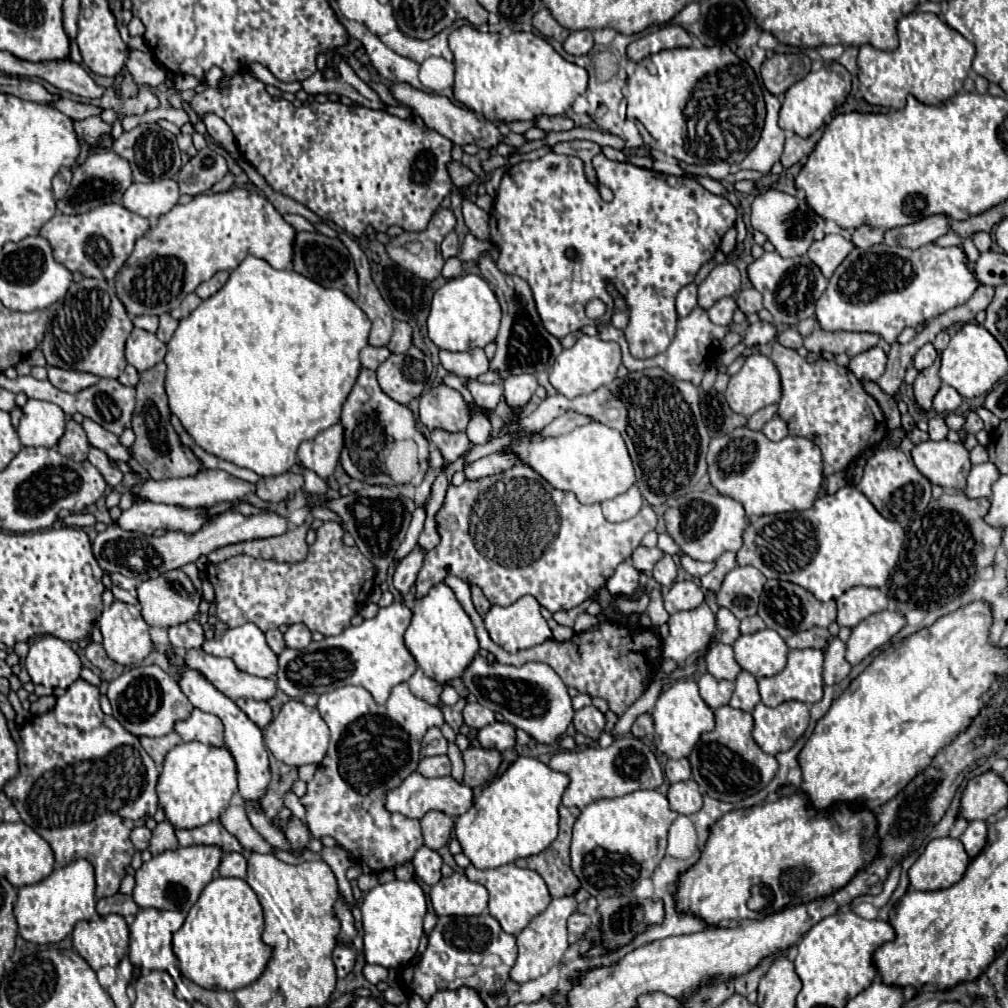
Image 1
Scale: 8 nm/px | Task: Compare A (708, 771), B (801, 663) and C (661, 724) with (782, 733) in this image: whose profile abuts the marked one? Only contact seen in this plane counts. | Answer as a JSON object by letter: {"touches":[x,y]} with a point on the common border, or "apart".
{"A":{"touches":[756,741]},"B":{"touches":[785,701]},"C":"apart"}

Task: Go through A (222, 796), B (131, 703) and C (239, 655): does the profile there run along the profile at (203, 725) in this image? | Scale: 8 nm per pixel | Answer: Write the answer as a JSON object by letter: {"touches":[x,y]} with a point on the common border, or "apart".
{"A":{"touches":[203,743]},"B":{"touches":[182,720]},"C":"apart"}

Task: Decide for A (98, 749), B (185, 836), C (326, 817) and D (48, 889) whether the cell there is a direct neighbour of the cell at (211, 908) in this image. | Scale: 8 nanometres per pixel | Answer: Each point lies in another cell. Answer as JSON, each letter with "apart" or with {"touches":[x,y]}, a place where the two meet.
{"A":"apart","B":"apart","C":"apart","D":"apart"}

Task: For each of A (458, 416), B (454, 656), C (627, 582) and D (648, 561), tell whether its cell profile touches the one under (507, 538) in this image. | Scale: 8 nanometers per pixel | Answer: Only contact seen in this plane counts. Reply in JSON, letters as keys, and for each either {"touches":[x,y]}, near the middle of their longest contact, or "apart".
{"A":"apart","B":{"touches":[430,590]},"C":{"touches":[615,569]},"D":{"touches":[632,552]}}

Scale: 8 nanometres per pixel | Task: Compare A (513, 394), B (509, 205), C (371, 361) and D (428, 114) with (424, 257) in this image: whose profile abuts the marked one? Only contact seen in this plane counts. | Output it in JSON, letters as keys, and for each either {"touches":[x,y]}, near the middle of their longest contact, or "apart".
{"A":"apart","B":"apart","C":"apart","D":"apart"}

